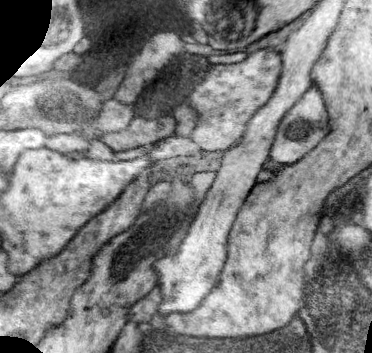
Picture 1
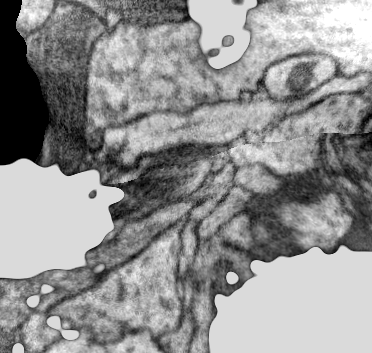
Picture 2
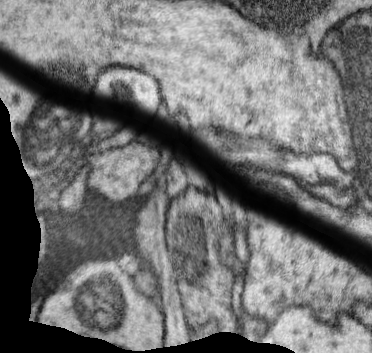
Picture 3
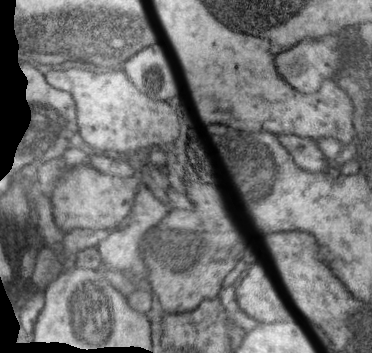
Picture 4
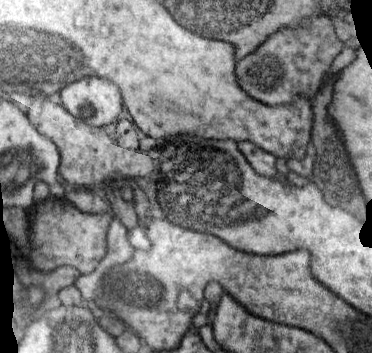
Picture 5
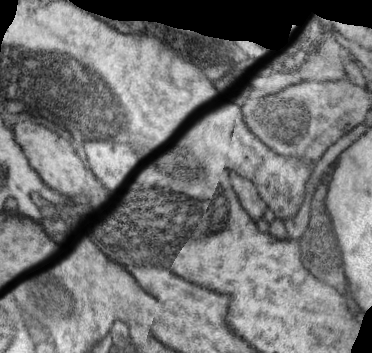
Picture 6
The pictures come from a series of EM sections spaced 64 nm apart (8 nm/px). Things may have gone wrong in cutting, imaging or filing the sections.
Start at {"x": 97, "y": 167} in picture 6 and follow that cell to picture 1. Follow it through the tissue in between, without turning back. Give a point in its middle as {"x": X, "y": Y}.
{"x": 298, "y": 133}

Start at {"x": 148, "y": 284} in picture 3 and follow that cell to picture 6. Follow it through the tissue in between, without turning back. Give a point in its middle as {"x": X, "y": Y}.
{"x": 47, "y": 352}

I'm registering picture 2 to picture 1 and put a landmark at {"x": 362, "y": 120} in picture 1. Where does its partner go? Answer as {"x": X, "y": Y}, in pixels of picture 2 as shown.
{"x": 335, "y": 23}

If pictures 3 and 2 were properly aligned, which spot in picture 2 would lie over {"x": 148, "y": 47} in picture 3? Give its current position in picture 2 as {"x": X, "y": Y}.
{"x": 271, "y": 41}

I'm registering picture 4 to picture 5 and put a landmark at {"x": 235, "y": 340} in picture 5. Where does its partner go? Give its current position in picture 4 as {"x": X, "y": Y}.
{"x": 258, "y": 302}

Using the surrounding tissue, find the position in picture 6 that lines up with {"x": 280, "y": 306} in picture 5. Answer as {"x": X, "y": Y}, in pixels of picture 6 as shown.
{"x": 188, "y": 336}

